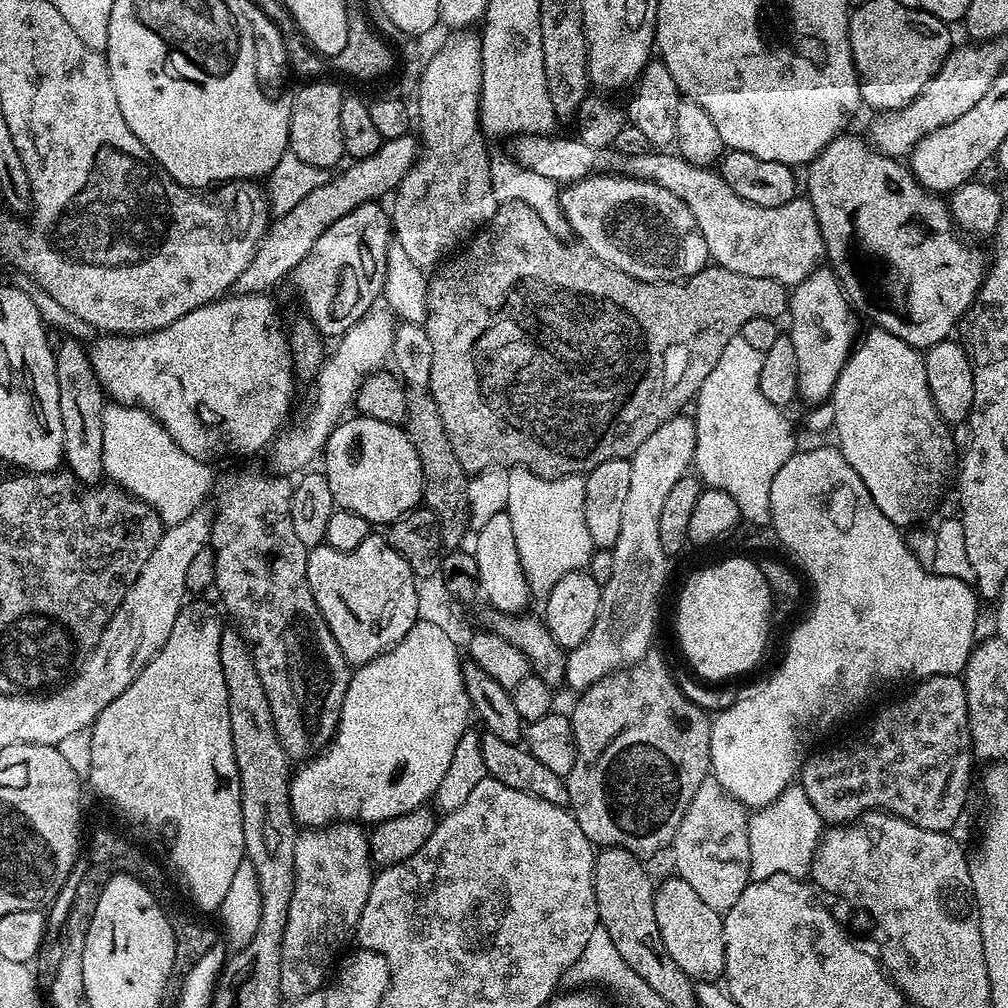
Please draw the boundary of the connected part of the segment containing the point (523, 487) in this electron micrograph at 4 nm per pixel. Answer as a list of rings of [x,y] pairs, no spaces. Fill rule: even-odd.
[[[512,466],[507,469],[510,478],[510,498],[507,513],[510,526],[514,526],[514,542],[518,542],[518,556],[526,574],[528,591],[533,597],[543,598],[558,586],[562,578],[571,572],[582,572],[592,560],[593,547],[590,530],[586,530],[586,486],[584,476],[563,476],[547,480],[534,474],[529,468]]]

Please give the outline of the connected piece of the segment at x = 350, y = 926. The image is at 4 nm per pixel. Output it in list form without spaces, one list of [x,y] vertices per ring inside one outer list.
[[[359,823],[329,824],[326,828],[304,830],[297,835],[294,842],[294,898],[290,898],[290,914],[286,918],[286,934],[282,942],[280,990],[287,999],[289,996],[292,1000],[300,1000],[311,992],[319,993],[325,987],[324,971],[331,966],[336,955],[339,957],[345,951],[344,943],[356,935],[366,898],[370,898],[373,875],[369,833]]]

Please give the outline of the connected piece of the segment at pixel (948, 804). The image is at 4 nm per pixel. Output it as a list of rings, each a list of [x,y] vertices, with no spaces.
[[[959,675],[931,676],[929,680],[919,681],[916,688],[905,700],[896,700],[888,704],[868,724],[868,729],[861,736],[853,738],[849,744],[840,744],[837,748],[828,748],[825,752],[813,751],[804,762],[804,767],[798,773],[798,784],[806,790],[806,798],[818,810],[820,819],[828,826],[850,824],[853,820],[860,819],[866,812],[888,812],[892,816],[902,818],[906,822],[914,822],[914,826],[922,826],[922,830],[934,830],[935,832],[951,833],[952,827],[960,820],[964,812],[964,803],[968,800],[968,783],[972,780],[972,764],[974,765],[974,753],[972,751],[972,731],[970,730],[970,718],[968,717],[968,703],[966,702],[966,690],[964,681]]]

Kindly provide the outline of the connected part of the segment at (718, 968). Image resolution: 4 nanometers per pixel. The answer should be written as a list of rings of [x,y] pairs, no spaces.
[[[672,874],[669,875],[669,880],[664,880],[655,885],[654,888],[654,918],[658,922],[658,930],[662,933],[663,945],[666,946],[667,953],[670,954],[670,957],[674,958],[674,961],[677,962],[679,969],[685,972],[686,975],[693,982],[716,982],[723,977],[724,974],[724,963],[726,962],[726,942],[724,941],[724,917],[721,913],[710,910],[710,906],[706,906],[706,902],[702,902],[702,898],[698,898],[697,892],[685,882],[685,880],[680,879],[679,876]]]

